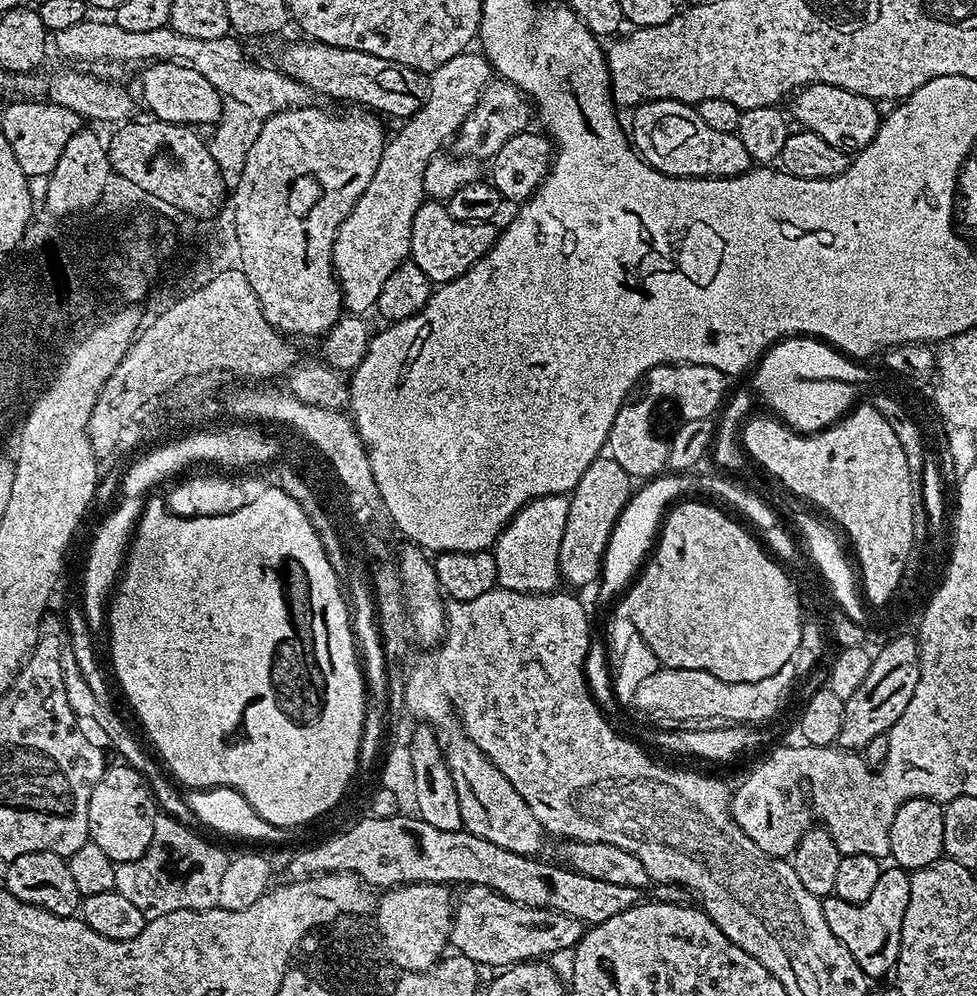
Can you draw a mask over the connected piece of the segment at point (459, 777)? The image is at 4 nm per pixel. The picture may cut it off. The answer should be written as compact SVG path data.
M460 730L449 738L448 744L446 740L446 759L454 778L454 790L458 790L458 806L462 806L463 831L486 838L486 842L494 842L494 846L502 846L502 850L535 857L544 844L546 833L538 818L534 818L534 810L530 810L522 794L510 786L502 770L498 770L498 766L494 766L494 762L490 762L490 758Z

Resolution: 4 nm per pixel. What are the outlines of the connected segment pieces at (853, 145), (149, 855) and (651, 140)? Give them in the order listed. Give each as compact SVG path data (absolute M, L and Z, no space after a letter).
M808 84L805 88L799 89L791 97L792 112L790 108L790 116L793 121L796 120L801 129L805 132L813 132L818 134L818 138L826 138L826 142L830 142L830 146L838 146L842 151L855 154L861 152L866 146L870 146L870 142L878 134L880 129L880 121L882 112L879 112L877 101L866 98L862 94L854 94L850 90L842 90L842 86L830 86L829 84Z
M173 818L157 819L152 845L146 854L134 862L116 865L114 890L141 910L145 921L180 909L204 911L216 907L219 884L230 856L190 829Z
M651 100L645 104L637 104L631 109L630 116L632 147L651 168L668 176L741 176L753 167L754 161L750 154L746 154L746 146L742 146L736 134L722 134L722 130L706 126L693 105L677 100Z

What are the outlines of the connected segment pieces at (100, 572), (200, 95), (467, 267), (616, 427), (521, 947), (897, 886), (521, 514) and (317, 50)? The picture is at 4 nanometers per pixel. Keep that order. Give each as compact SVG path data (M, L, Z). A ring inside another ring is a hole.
M146 488L140 494L136 494L134 498L130 498L126 494L126 490L119 490L114 505L107 513L109 515L101 519L87 545L88 554L82 572L82 600L80 599L80 607L84 613L87 626L94 634L105 631L108 601L113 588L118 582L119 575L123 571L124 561L135 531L136 522L140 520L150 495L151 492ZM102 536L104 536L104 546L98 546Z
M152 62L147 65L144 77L140 80L140 88L144 91L144 100L152 110L151 115L158 120L171 124L215 125L225 111L225 101L220 92L198 70L187 68L185 64L169 64L167 62Z
M425 199L418 206L418 214L414 216L414 226L410 232L410 260L432 280L433 285L448 284L454 278L466 274L492 249L498 235L495 223L478 220L469 222L456 220L448 213L447 203Z
M659 364L645 372L638 387L618 410L610 426L606 445L612 457L626 474L644 482L665 471L668 462L669 433L688 420L715 417L725 403L723 372L701 364Z
M481 884L467 885L461 892L464 893L458 896L452 913L450 944L459 955L470 958L476 965L488 964L493 970L503 970L513 964L550 958L555 952L575 949L576 943L583 938L586 931L586 925L581 920L572 918L570 914L564 914L547 906L531 908L518 902L510 902L510 898Z
M899 866L885 867L866 902L846 902L836 895L823 897L822 914L826 914L826 926L834 930L834 938L850 950L854 962L870 978L884 976L896 967L902 938L902 918L906 918L906 905L910 902L911 875Z
M538 496L529 500L526 507L513 516L512 521L502 529L494 545L496 557L496 583L506 590L543 594L557 591L561 583L558 566L558 546L562 546L562 530L566 530L568 513L568 496Z
M300 38L297 44L286 45L280 52L278 67L285 76L302 82L313 93L322 92L338 100L353 100L356 103L353 105L376 114L385 112L399 118L413 116L423 106L426 95L425 73L415 68L386 58L374 58L374 54L346 50L307 38Z

